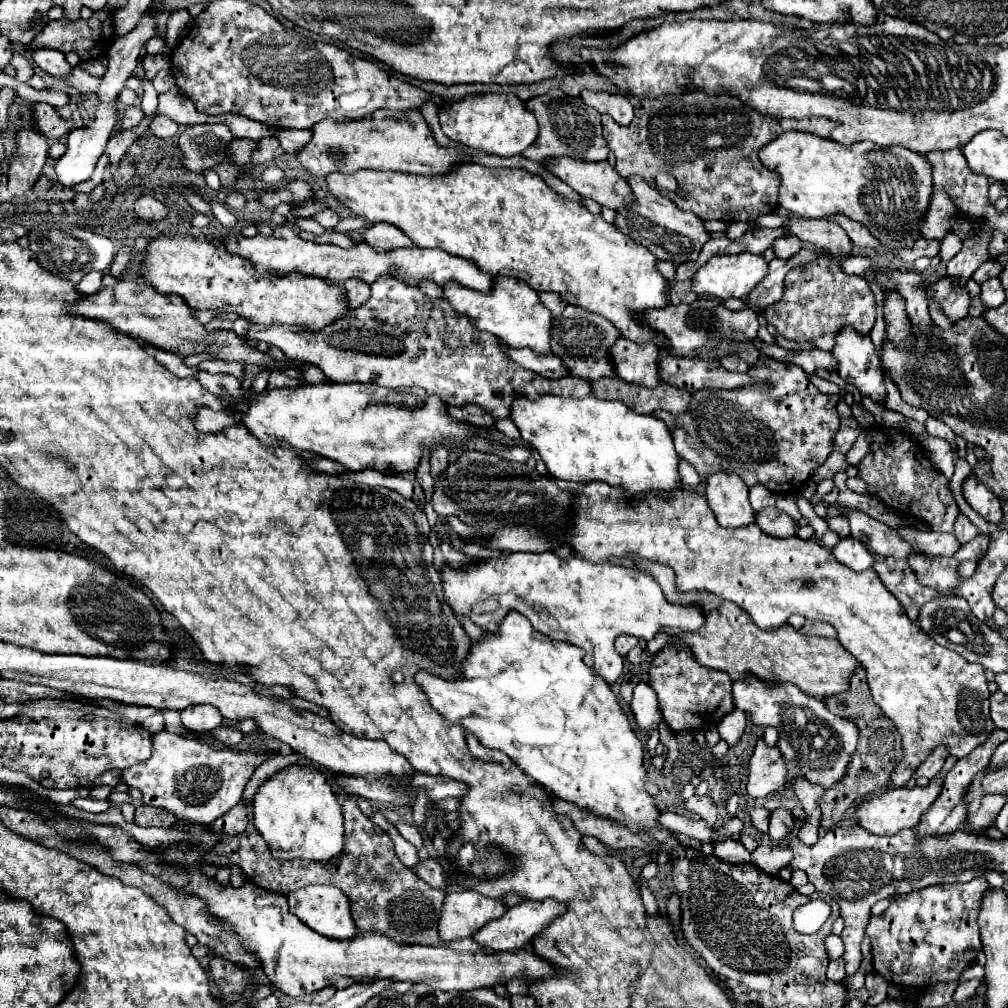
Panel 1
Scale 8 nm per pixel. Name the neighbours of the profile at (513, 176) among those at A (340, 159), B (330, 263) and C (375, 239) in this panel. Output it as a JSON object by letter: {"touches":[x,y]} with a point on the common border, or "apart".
{"A":{"touches":[396,171]},"B":{"touches":[460,258]},"C":{"touches":[399,229]}}

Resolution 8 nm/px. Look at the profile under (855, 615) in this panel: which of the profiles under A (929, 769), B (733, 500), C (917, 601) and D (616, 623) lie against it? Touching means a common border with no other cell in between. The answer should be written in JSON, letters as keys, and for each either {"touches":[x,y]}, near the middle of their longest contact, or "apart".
{"A":{"touches":[931,752]},"B":{"touches":[717,520]},"C":{"touches":[893,595]},"D":{"touches":[534,551]}}

